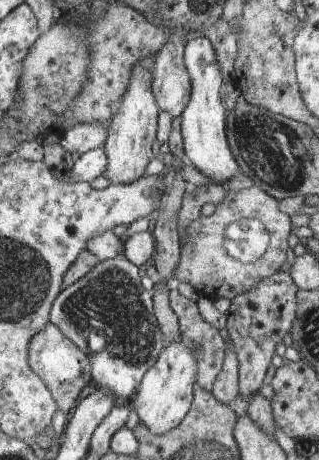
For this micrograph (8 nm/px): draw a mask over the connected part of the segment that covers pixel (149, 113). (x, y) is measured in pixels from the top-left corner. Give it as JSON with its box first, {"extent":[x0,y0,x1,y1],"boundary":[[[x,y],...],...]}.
{"extent":[104,58,162,184],"boundary":[[[147,58],[133,69],[133,76],[123,97],[121,109],[111,121],[109,136],[104,143],[106,155],[109,157],[109,165],[104,176],[112,184],[133,184],[144,173],[150,161],[154,159],[158,150],[156,133],[158,133],[158,113],[162,110],[153,92],[154,58]]]}

